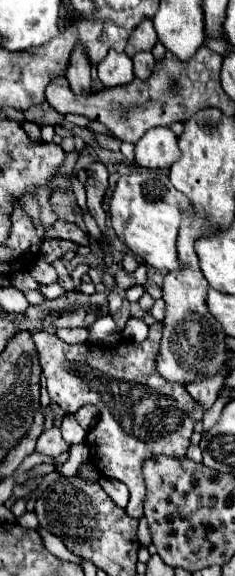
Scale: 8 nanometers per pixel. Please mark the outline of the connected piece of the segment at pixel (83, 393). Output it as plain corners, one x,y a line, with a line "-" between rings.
161,322
149,326
149,336
143,342
133,342
133,340
121,340
117,348
111,346
99,346
99,344
65,344
59,340
55,334
47,332
37,332
33,334
33,342
39,350
39,360
43,374
47,378
47,390
53,402
57,402
67,414
77,412
83,404
95,404
99,406
99,420
97,424
87,432
87,444
95,452
97,460
97,470
105,478
115,478
123,482
129,492
129,504
127,504
127,514
131,518
141,518
143,516
143,502
145,502
145,480
141,474
143,460
151,456
171,456
171,458
183,458
187,448
189,448
189,438
193,434
193,424
195,420
201,420
205,410
187,394
183,384
177,382
167,382
155,374
155,356
159,352
159,340
161,340

